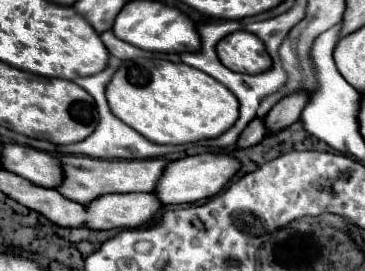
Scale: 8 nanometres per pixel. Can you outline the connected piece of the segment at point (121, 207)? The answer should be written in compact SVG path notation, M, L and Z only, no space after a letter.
M153 192L106 194L101 200L87 204L87 228L137 228L151 222L161 206L161 200Z

